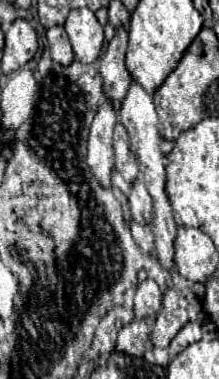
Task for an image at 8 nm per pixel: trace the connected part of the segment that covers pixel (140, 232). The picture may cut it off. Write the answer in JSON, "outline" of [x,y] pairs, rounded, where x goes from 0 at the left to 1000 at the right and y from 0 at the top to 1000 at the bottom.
{"outline":[[[603,580],[594,586],[594,607],[603,607],[603,623],[612,623],[621,644],[648,654],[648,665],[694,665],[694,654],[703,654],[703,623],[694,623],[685,596]]]}

